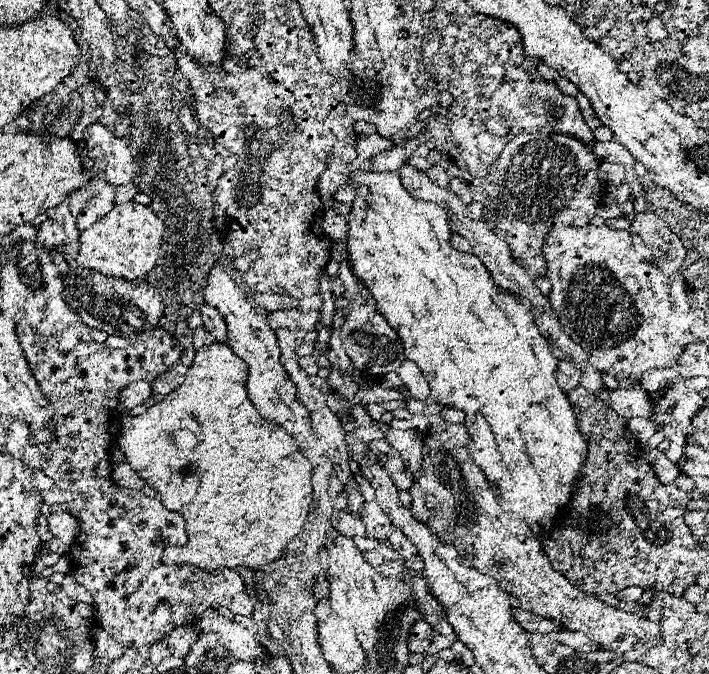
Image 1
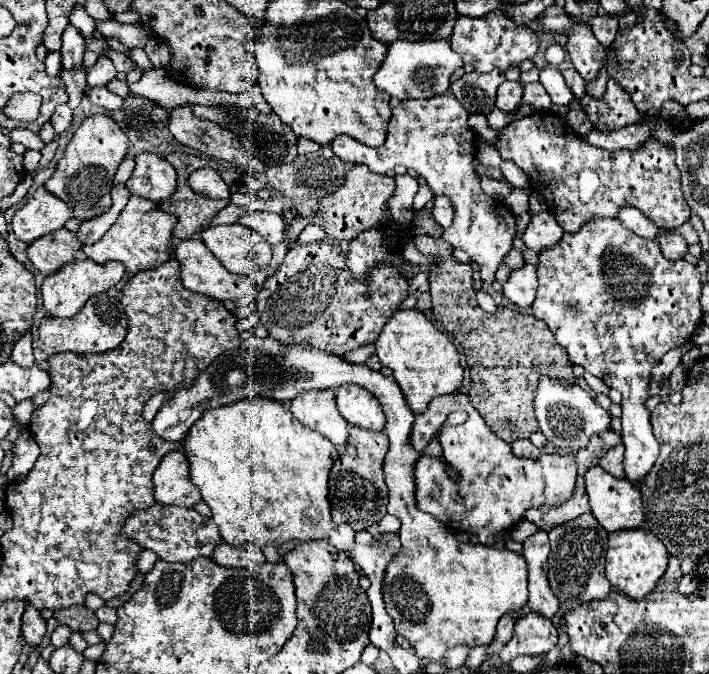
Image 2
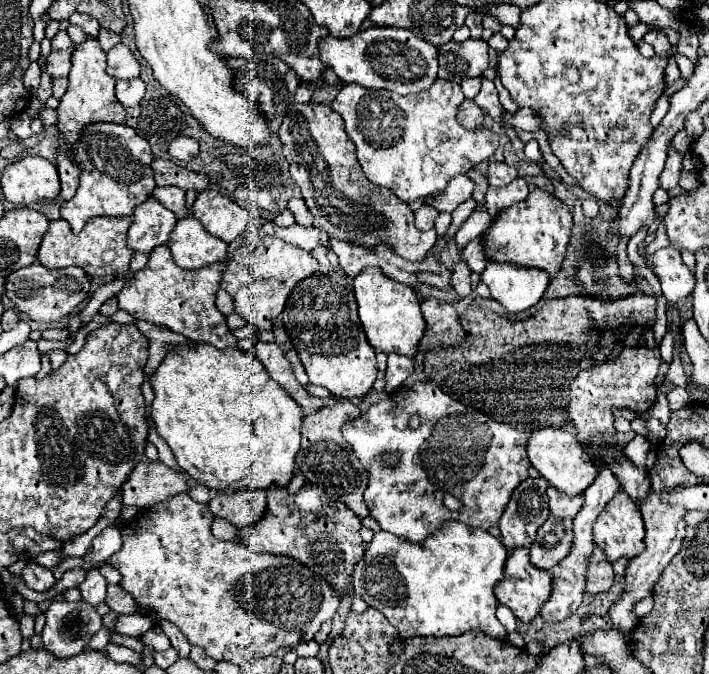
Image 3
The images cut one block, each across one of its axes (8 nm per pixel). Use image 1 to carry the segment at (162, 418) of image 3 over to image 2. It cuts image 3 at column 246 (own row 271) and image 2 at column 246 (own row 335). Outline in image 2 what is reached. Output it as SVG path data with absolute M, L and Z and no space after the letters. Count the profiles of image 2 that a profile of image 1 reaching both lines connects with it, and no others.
M238 400L236 404L210 408L204 416L190 428L184 438L184 454L190 464L190 478L200 488L202 500L212 510L212 520L216 522L220 536L226 544L240 546L246 542L254 542L260 548L266 544L282 544L288 540L330 540L340 552L346 552L356 564L362 566L364 574L370 578L372 586L366 590L368 600L372 604L374 620L370 628L370 642L378 648L388 648L394 644L396 632L392 618L384 610L382 602L382 578L384 568L390 562L394 552L400 552L400 536L398 534L382 534L380 540L364 546L354 542L354 530L348 526L340 526L330 516L330 502L328 502L328 472L332 462L338 458L336 446L312 432L312 428L304 428L292 412L288 412L286 404L280 400Z

